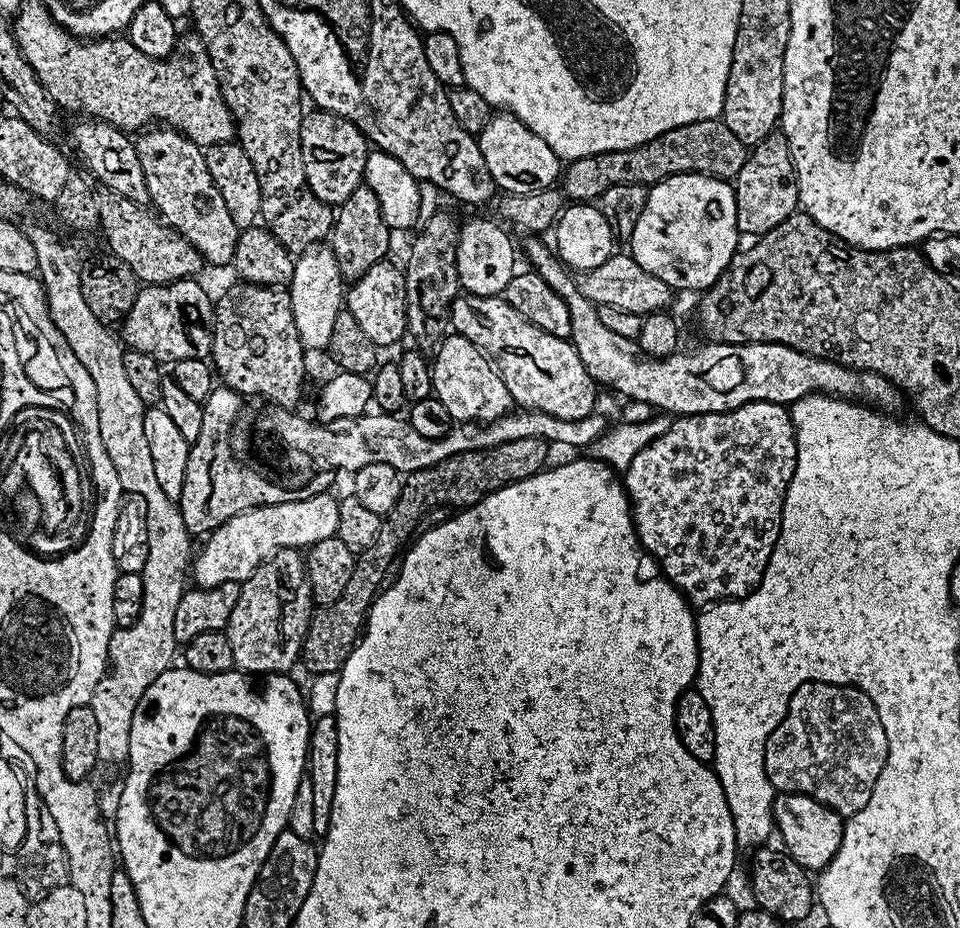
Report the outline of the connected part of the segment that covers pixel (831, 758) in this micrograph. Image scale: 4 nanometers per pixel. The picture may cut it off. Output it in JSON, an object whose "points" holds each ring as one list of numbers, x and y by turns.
{"points":[[813,680,794,690,786,718,774,734,770,734,765,746,765,770,777,793,796,792,799,796,813,796,819,804,825,804,839,816,847,818,858,814,858,810,870,802,874,782,878,782,878,774,882,774,887,753,886,730,882,730,878,710,865,692,855,686]]}

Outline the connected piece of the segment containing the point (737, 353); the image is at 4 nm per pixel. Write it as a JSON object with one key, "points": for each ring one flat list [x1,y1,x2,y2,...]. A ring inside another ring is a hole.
{"points":[[528,238,522,252,528,255,531,271,537,272,566,302,566,310,570,310,570,337,573,346,578,350,578,358,586,366,586,370,592,375,597,385,613,388,640,404,649,404,652,410,659,410,661,413,673,412,673,417,697,416,707,412,729,412,735,408,741,408,754,402,770,402,771,404,783,404,791,406,803,396,813,394,827,394,841,400,859,402,865,406,871,406,877,410,892,410,898,400,896,387,889,380,882,378,877,372,859,372,856,368,847,368,836,364,833,360,820,360,816,356,807,356,804,352,794,350,790,346,781,344,722,344,719,342,705,343,705,348,698,352,684,352,677,350,672,356,659,360,641,350,637,341,630,338,622,338,622,334,614,334,602,323,600,308,582,294,577,277,573,275,560,257,551,247,543,244,543,239]]}

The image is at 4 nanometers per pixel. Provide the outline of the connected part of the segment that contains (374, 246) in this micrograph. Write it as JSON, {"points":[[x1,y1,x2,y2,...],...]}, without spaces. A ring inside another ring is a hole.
{"points":[[360,183,335,209,334,223,330,237,330,247,334,258,338,262,338,270,345,281,355,282,370,270,370,266,381,263,388,252,388,243,392,240,393,233,386,226,382,218,382,206,378,206,378,198,374,190,370,190,368,185]]}

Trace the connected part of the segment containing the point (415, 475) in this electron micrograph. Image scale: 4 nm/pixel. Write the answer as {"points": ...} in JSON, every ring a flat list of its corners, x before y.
{"points":[[517,438,514,442,502,442,502,446,494,446,490,450,454,454,434,466,426,466,426,470,407,473,404,476,402,494,398,494,398,502,394,502,394,510,390,510,388,515,381,519,378,538,374,538,374,546,357,555,354,574,350,574,350,582,342,593,342,598,338,598,338,602,317,607,313,611,312,621,306,630,302,653,302,664,309,668,309,673,339,672,346,658,350,658,350,654,360,643,361,635,367,625,372,601,385,587,398,557,405,551,409,541,417,535,421,527,420,519,427,512,432,512,435,508,452,508,448,510,469,508,482,498,514,482,522,482,544,471,549,463,548,451,550,445,542,438]]}

